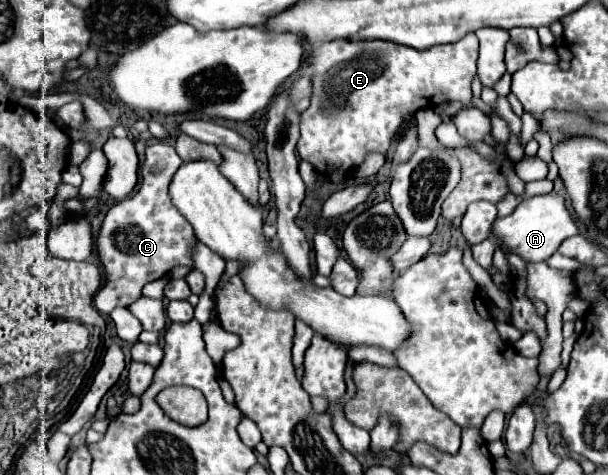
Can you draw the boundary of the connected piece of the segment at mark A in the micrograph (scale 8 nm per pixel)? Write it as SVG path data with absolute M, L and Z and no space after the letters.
M546 193L522 199L522 203L514 209L512 215L504 219L496 219L492 227L492 237L502 241L502 247L518 253L524 261L546 261L552 253L558 251L560 243L568 237L578 235L578 225L574 223L570 211L566 209L566 201L562 195Z

